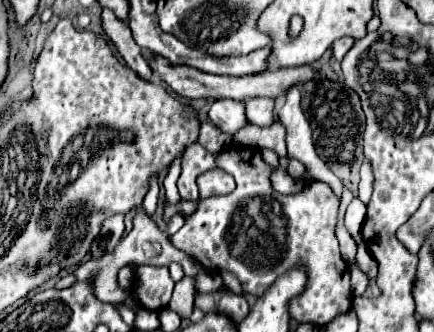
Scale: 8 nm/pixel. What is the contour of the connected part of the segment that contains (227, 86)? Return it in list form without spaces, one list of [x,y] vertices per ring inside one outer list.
[[[154,56],[150,60],[150,68],[152,72],[164,80],[176,94],[194,100],[194,98],[232,98],[232,100],[250,100],[254,96],[266,96],[266,98],[280,98],[284,96],[284,92],[300,82],[310,80],[316,72],[310,66],[294,66],[294,68],[278,68],[278,70],[268,70],[262,74],[254,74],[254,76],[214,76],[214,74],[206,74],[200,72],[192,66],[184,66],[184,64],[172,64],[168,60],[164,60],[162,56]]]

